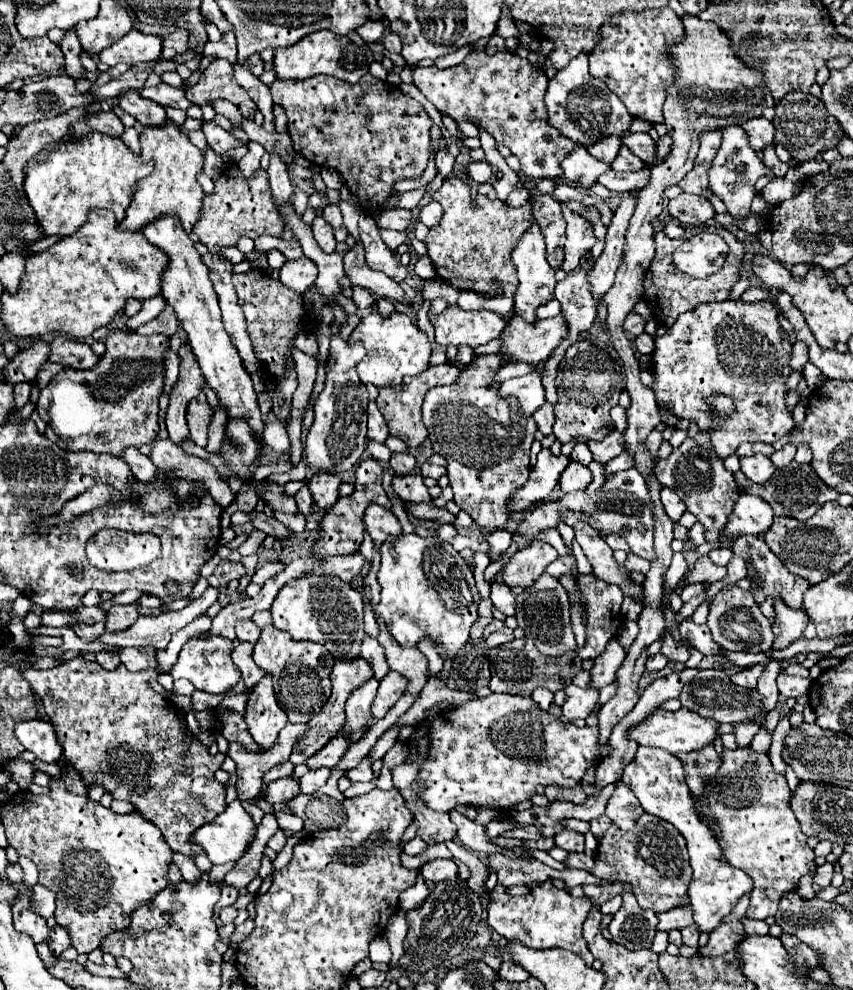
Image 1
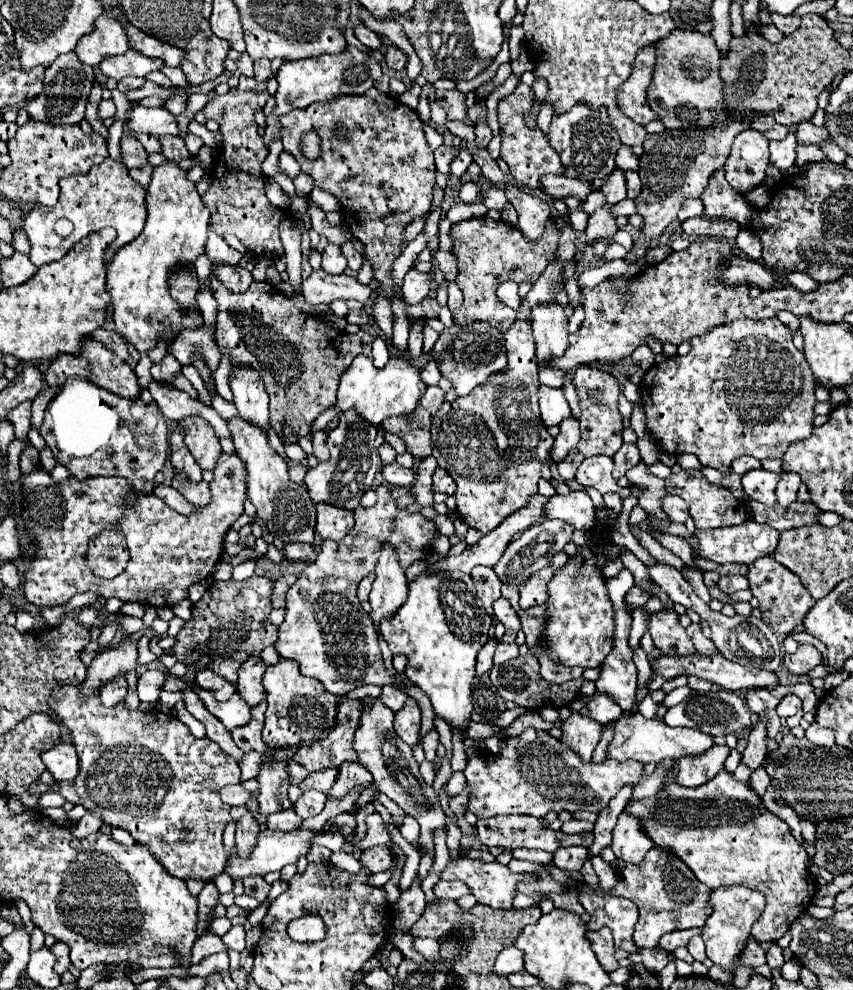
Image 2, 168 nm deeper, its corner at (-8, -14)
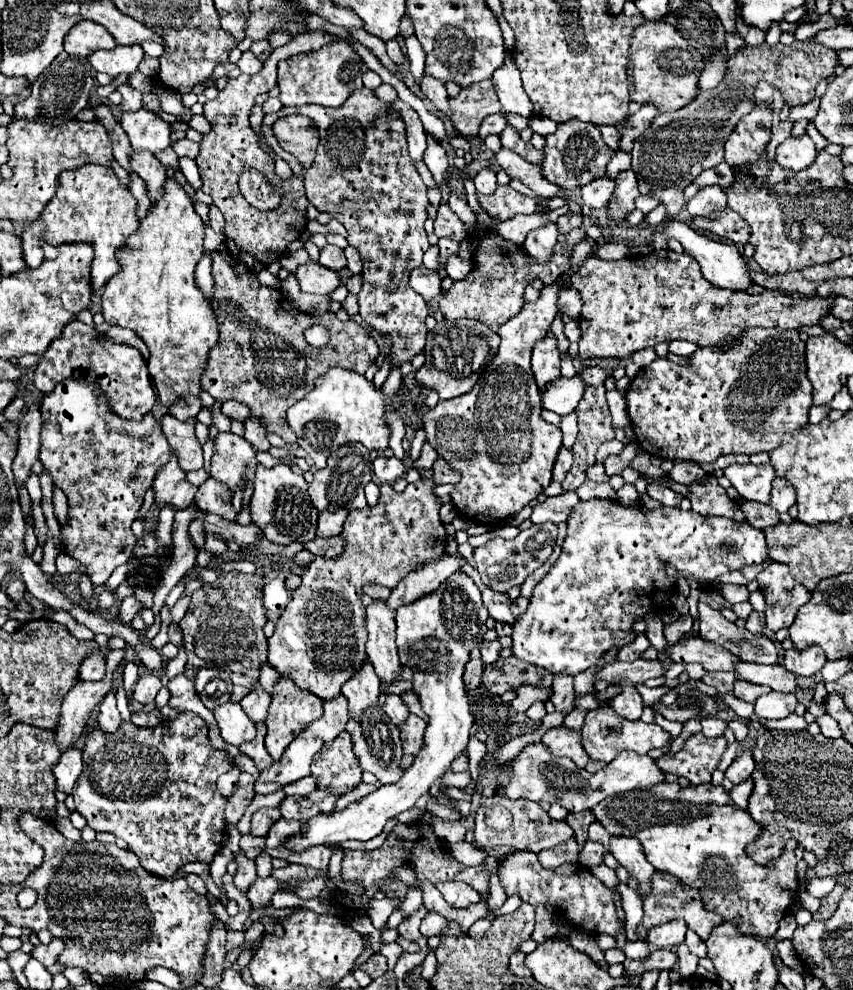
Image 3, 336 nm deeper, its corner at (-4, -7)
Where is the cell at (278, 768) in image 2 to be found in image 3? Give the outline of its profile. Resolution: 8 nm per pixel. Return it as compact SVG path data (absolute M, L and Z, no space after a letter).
M259 809L253 813L253 821L251 821L251 835L253 837L265 837L271 829L271 825L279 819L279 809Z

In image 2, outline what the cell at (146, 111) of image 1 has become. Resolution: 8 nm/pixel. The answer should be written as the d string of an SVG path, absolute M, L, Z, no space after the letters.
M161 136L159 142L161 142L163 156L169 158L169 160L173 160L173 162L181 162L183 158L189 156L189 152L187 152L185 142L181 140L181 136Z

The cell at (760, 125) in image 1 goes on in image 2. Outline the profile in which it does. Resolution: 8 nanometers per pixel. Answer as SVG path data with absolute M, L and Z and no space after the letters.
M789 132L785 140L771 140L769 142L769 150L771 150L771 164L777 166L779 170L787 172L795 166L795 146L797 146L797 140L795 140L795 134Z

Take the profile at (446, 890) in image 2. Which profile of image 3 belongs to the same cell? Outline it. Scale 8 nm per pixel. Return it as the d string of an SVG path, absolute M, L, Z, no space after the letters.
M443 883L443 885L437 885L437 889L443 895L443 899L451 907L457 907L457 909L465 909L471 903L481 901L481 895L475 889L471 889L469 885L463 885L463 883Z

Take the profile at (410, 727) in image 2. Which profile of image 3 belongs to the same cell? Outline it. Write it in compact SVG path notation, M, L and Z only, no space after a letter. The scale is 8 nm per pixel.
M409 715L407 723L401 727L401 743L403 743L403 753L417 757L419 751L423 749L423 735L425 735L425 721Z

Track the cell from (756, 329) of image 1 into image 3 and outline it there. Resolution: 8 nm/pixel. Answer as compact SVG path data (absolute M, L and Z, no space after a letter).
M747 329L747 333L743 333L743 343L739 345L739 349L731 349L731 353L719 353L717 349L699 347L689 359L691 359L691 365L687 365L687 367L675 365L667 359L657 359L649 367L643 367L637 373L637 377L631 381L629 389L625 391L627 415L631 419L635 439L649 455L655 455L659 459L671 459L671 461L675 461L675 459L683 461L685 459L685 461L695 461L695 463L715 463L721 455L727 455L727 453L753 455L753 453L761 453L761 451L771 451L771 449L781 445L781 439L787 431L801 429L801 427L807 425L809 407L811 407L811 381L807 379L805 343L801 341L799 331L785 331L783 333L781 329Z

